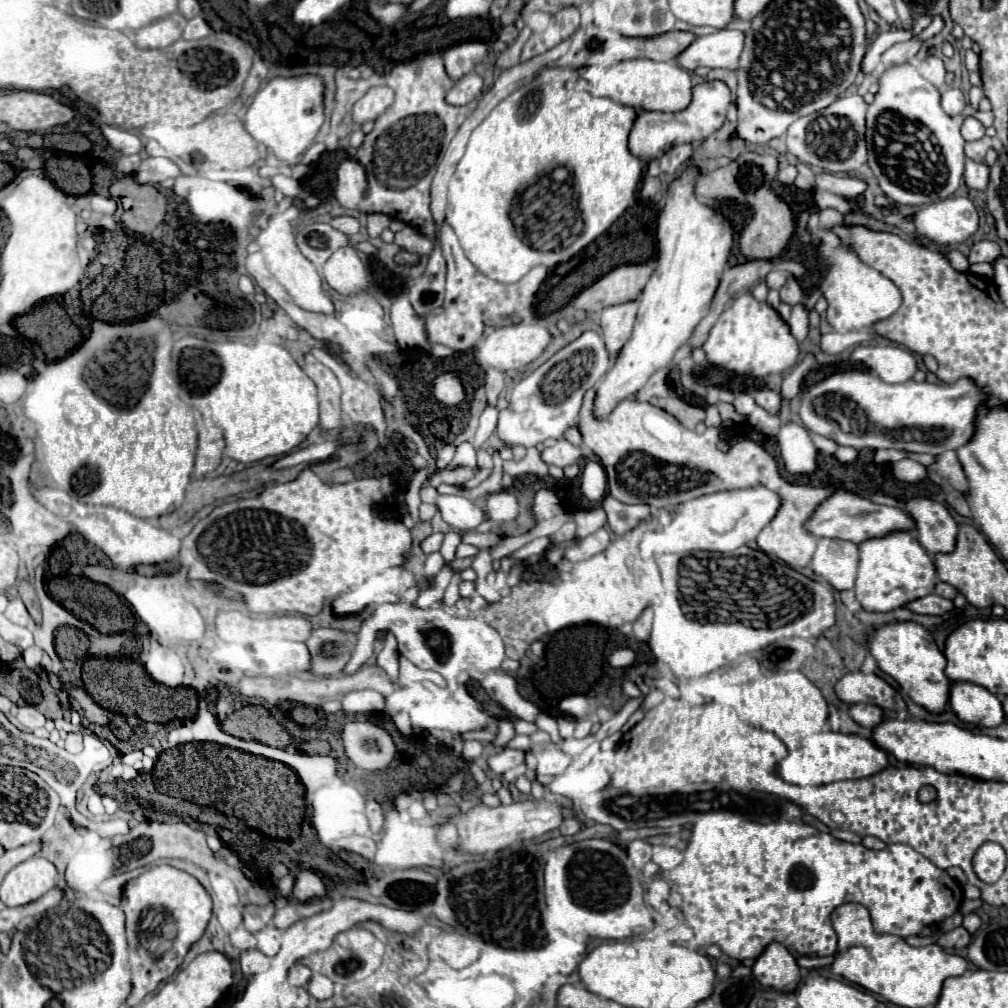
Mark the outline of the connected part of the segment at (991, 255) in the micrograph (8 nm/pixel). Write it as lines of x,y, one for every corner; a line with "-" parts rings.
981,240
981,242
975,242
971,246
971,252
969,252
969,262
975,264
975,262
991,262
995,260
995,256
999,256
999,246
997,242
991,242
991,240

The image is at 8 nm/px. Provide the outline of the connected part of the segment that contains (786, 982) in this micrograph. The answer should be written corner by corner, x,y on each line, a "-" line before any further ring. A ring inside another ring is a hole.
771,942
755,958
753,976
769,988
791,992
799,982
799,966
793,954
779,942

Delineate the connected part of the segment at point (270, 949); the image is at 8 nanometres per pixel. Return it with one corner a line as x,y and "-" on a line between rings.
267,926
267,928
263,928
261,932
257,932
255,936
257,936
257,940
259,940
257,948
259,948
263,954
271,956
271,954
275,954
275,952
279,950
279,936
281,936
281,932
279,932
277,928

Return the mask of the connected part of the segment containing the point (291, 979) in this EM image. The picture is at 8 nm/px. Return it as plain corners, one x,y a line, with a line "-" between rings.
297,964
297,966
293,966
293,968
289,970
287,982
289,982
291,986
303,986
303,984
307,984
309,978
311,978
311,970
309,970
307,966
303,966
303,964

